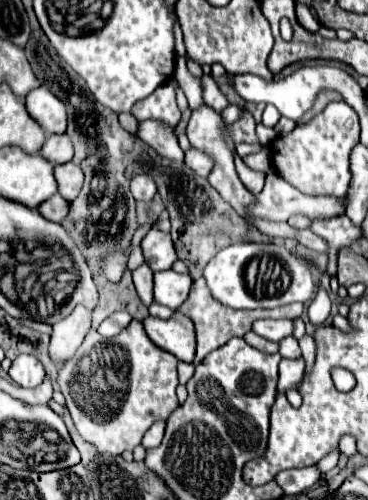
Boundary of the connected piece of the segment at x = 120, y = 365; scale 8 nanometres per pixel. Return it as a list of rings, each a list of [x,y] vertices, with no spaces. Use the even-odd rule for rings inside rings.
[[[132,321],[118,337],[112,339],[100,339],[100,335],[92,329],[74,353],[74,357],[60,367],[56,381],[66,397],[66,407],[82,439],[94,445],[100,455],[118,457],[124,451],[134,451],[134,447],[142,443],[142,437],[152,427],[152,423],[166,421],[170,413],[178,407],[176,365],[178,359],[152,343],[144,333],[140,321]]]

